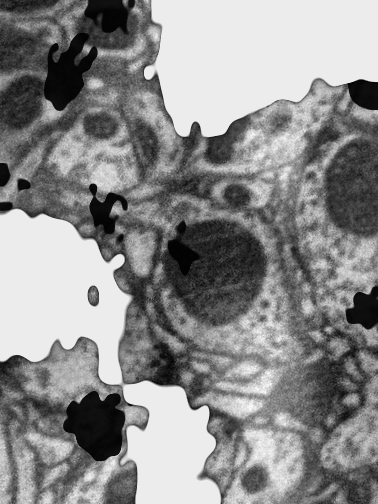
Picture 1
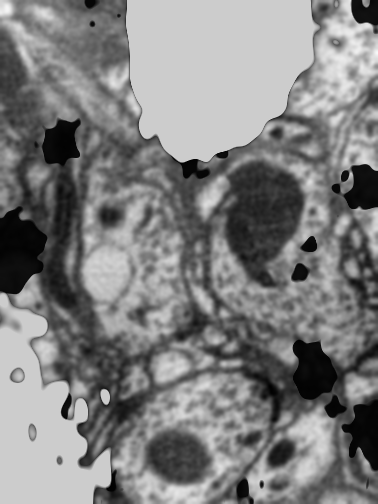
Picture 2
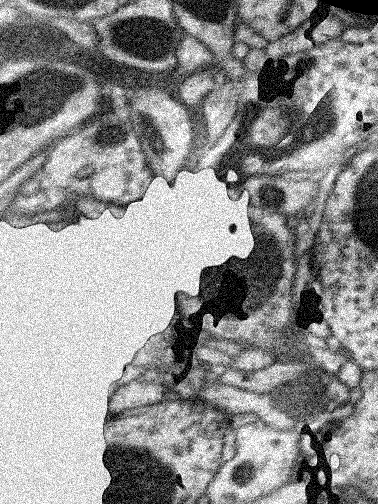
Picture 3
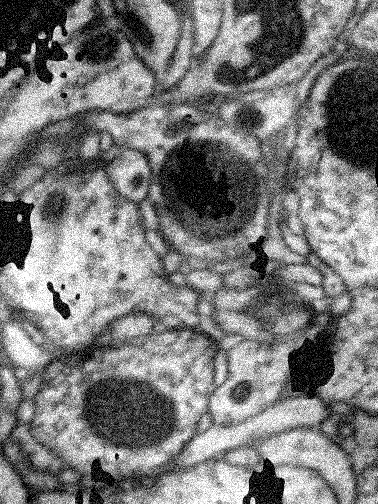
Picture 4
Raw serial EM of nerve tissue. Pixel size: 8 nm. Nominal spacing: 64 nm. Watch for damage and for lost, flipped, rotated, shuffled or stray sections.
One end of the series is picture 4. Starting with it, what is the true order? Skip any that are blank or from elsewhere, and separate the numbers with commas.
4, 3, 1, 2

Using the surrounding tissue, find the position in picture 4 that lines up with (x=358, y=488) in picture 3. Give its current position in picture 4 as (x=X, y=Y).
(x=356, y=401)

